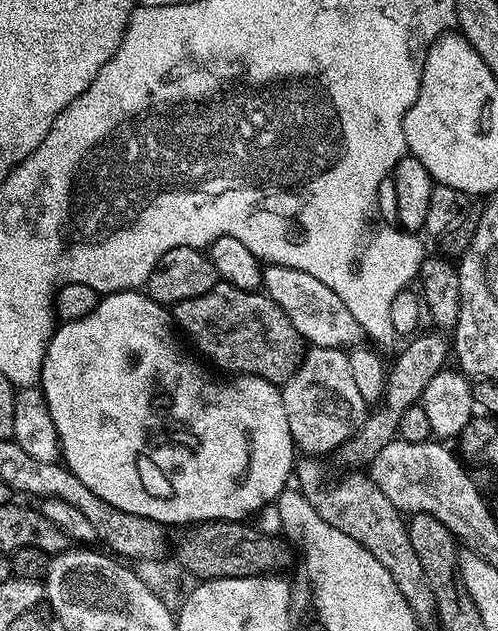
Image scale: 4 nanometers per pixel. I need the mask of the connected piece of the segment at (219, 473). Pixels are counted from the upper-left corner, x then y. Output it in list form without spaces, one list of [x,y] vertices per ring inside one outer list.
[[[127,287],[109,293],[112,293],[109,297],[101,296],[94,311],[90,311],[82,319],[63,322],[53,333],[44,356],[38,385],[44,390],[46,407],[50,409],[50,419],[60,440],[60,457],[63,464],[67,465],[68,470],[78,479],[82,479],[84,486],[90,487],[90,491],[94,491],[98,499],[106,499],[106,503],[118,507],[120,511],[130,511],[130,515],[154,519],[165,527],[188,527],[201,521],[244,521],[251,518],[248,517],[251,513],[256,513],[267,505],[269,508],[276,498],[289,488],[290,478],[298,460],[298,448],[292,440],[290,423],[286,419],[286,403],[282,403],[281,386],[245,373],[211,377],[203,369],[205,366],[191,352],[188,354],[180,346],[181,338],[171,312],[159,301],[148,296],[147,292]]]

